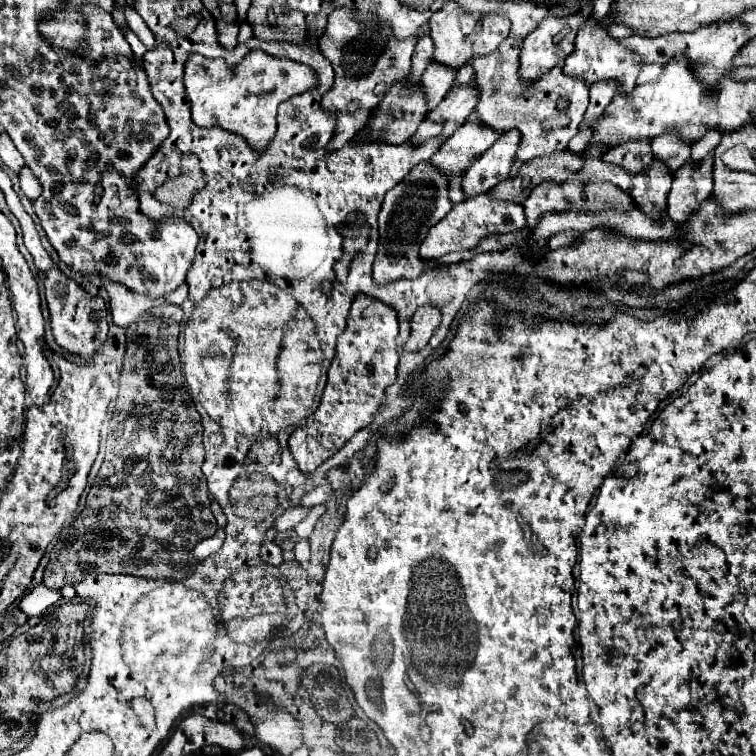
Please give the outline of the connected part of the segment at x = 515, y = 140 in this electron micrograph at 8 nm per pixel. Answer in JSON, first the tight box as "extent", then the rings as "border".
{"extent":[463,129,521,197],"border":[[[511,129],[509,133],[503,133],[499,141],[495,141],[483,155],[479,155],[477,161],[465,173],[465,179],[463,179],[465,197],[487,193],[499,181],[507,179],[511,173],[511,167],[517,161],[519,143],[521,143],[519,131]]]}

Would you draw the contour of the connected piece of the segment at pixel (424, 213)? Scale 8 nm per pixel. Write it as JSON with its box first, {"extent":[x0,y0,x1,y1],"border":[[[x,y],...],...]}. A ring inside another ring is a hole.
{"extent":[373,161,449,285],"border":[[[423,161],[415,165],[401,183],[397,183],[383,201],[379,213],[379,249],[373,263],[373,281],[383,285],[387,281],[399,277],[417,277],[421,271],[437,265],[437,259],[421,259],[419,245],[427,235],[429,227],[435,225],[433,213],[437,205],[445,203],[445,195],[449,195],[449,177],[435,169],[431,161]]]}

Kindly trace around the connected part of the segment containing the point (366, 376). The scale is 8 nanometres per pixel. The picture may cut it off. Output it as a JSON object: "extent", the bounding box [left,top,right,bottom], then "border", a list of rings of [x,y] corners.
{"extent":[289,293,397,473],"border":[[[359,293],[355,297],[347,317],[347,327],[337,339],[337,351],[329,367],[329,379],[321,397],[321,405],[307,419],[307,423],[295,429],[289,437],[289,449],[303,473],[315,471],[359,429],[371,425],[371,417],[383,403],[385,387],[389,387],[397,377],[397,329],[397,311],[391,305],[365,293]]]}

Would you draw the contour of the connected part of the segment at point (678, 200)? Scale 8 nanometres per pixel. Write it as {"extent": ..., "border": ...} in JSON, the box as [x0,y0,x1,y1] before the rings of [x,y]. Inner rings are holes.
{"extent":[667,153,713,223],"border":[[[713,153],[701,163],[687,161],[673,173],[673,187],[667,199],[667,215],[675,223],[687,221],[687,217],[699,209],[713,191]]]}

